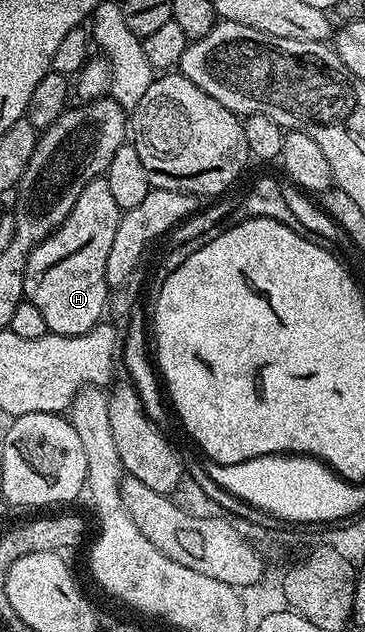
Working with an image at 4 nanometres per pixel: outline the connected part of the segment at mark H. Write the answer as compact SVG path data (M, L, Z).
M106 176L93 179L83 188L81 195L77 195L77 203L73 203L73 211L69 211L67 218L29 255L25 263L23 295L26 300L33 303L33 307L39 308L50 332L66 337L85 335L94 325L104 320L103 308L107 305L107 292L109 292L107 264L109 251L113 247L113 235L117 235L120 216L121 211L109 191Z

